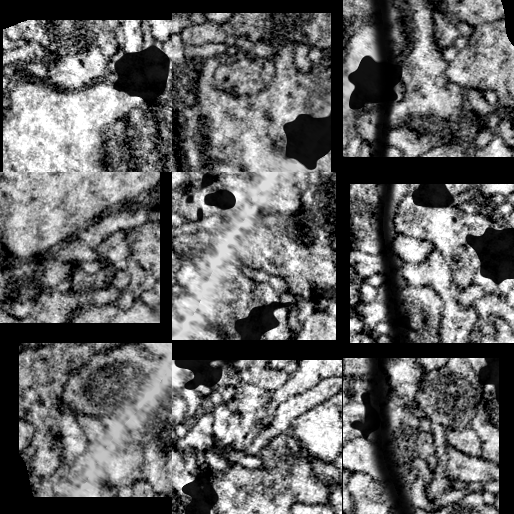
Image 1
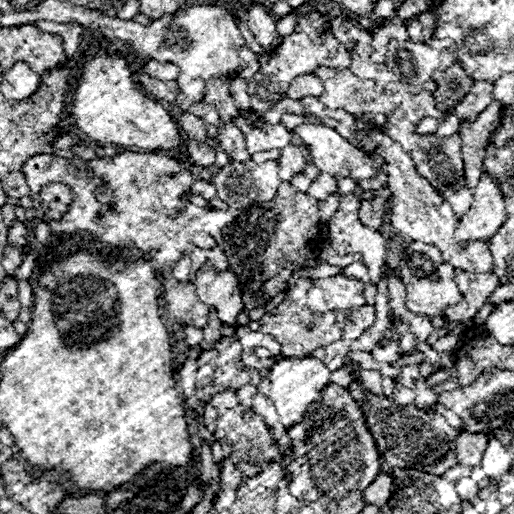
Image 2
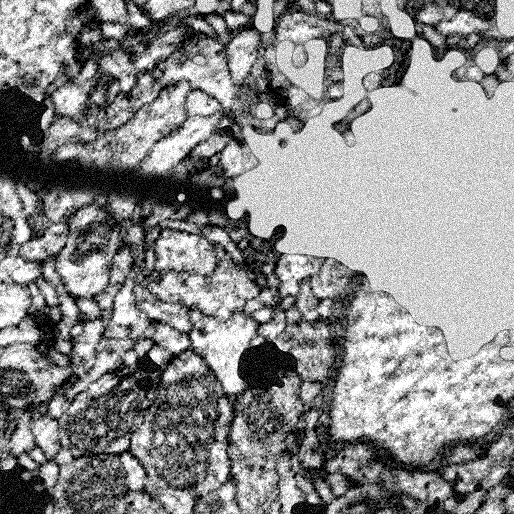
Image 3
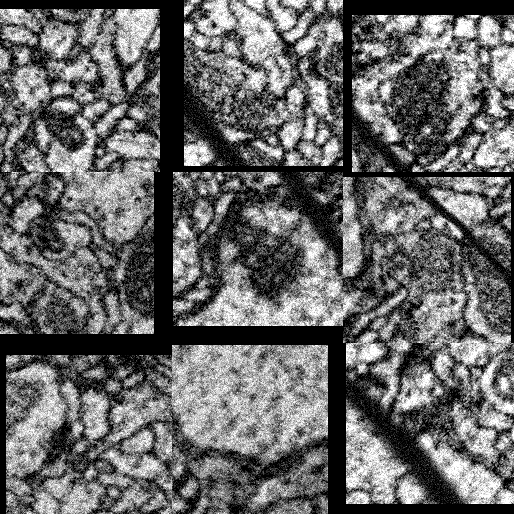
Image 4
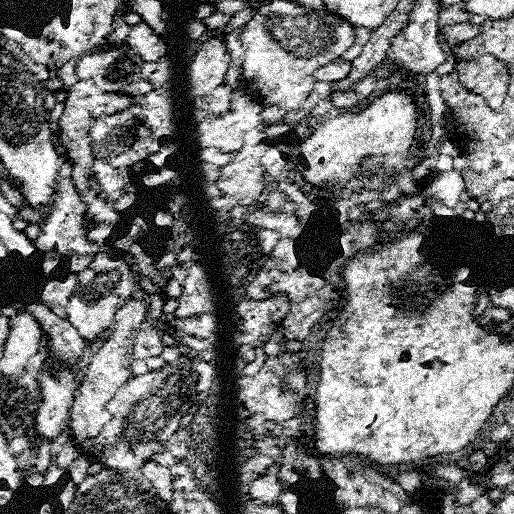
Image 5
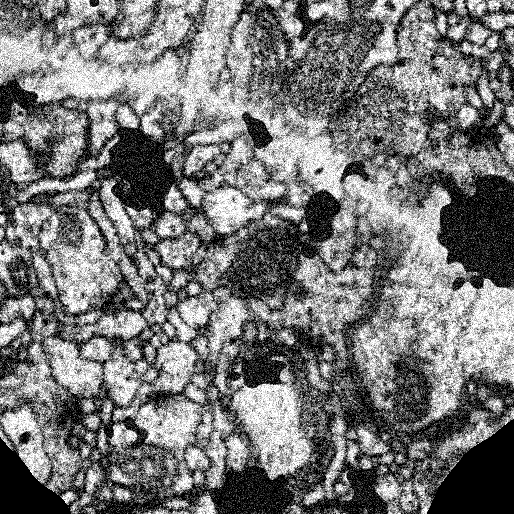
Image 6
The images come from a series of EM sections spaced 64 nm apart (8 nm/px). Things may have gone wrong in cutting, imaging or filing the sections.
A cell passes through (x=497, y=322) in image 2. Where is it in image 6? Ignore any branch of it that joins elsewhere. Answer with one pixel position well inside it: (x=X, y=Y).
(x=137, y=6)

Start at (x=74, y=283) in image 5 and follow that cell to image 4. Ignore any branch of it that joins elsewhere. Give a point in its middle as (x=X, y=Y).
(x=130, y=145)

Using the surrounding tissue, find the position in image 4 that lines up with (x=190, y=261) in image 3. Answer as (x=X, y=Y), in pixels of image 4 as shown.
(x=502, y=152)

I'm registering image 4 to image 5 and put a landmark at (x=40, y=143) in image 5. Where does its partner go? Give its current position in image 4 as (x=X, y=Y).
(x=127, y=314)

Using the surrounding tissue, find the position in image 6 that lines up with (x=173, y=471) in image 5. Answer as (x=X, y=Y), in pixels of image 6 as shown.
(x=314, y=11)

